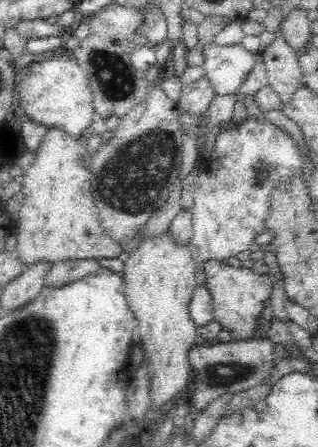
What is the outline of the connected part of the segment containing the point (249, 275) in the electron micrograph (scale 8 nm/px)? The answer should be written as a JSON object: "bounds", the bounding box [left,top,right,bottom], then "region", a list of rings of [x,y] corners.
{"bounds":[200,259,272,340],"region":[[[207,259],[200,263],[205,274],[205,287],[211,296],[214,318],[225,330],[231,330],[233,340],[253,337],[257,315],[265,308],[262,303],[271,295],[272,279],[269,273],[257,273],[245,266],[231,266],[219,259]]]}

